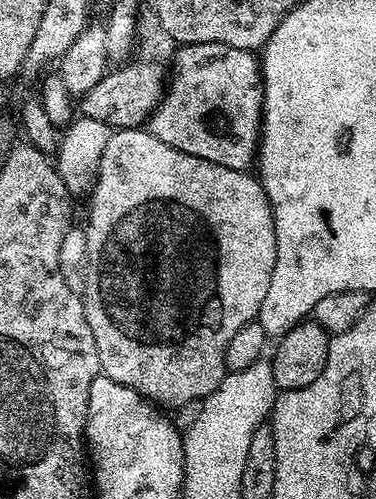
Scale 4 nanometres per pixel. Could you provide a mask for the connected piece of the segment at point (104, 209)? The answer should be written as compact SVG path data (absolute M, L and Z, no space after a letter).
M122 128L113 131L110 142L106 142L106 150L102 150L102 162L100 163L100 173L96 179L96 187L90 193L92 200L92 209L88 212L88 241L84 244L84 288L82 287L82 299L84 302L84 313L86 322L90 326L90 334L94 334L94 346L98 350L100 359L100 370L103 375L114 378L122 386L130 386L134 391L143 396L145 400L157 405L165 406L169 404L172 410L178 409L195 400L203 401L204 397L210 395L224 381L226 369L224 366L224 355L226 346L242 326L253 323L260 315L262 298L266 298L266 289L270 286L270 274L274 274L274 258L276 257L276 235L274 234L274 214L268 201L268 195L264 193L264 188L260 185L259 179L251 171L239 172L230 170L226 166L218 166L214 162L206 162L206 158L194 158L194 154L182 154L182 150L174 150L174 146L166 146L166 142L158 142L154 134L139 128Z

